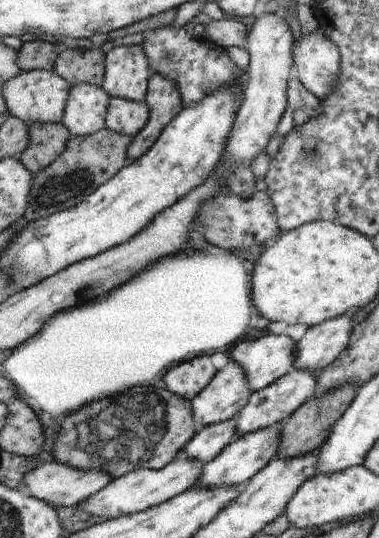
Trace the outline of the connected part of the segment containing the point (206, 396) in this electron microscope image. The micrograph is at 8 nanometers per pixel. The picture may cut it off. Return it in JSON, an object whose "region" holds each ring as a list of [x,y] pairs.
{"region":[[[230,359],[190,401],[196,433],[207,425],[235,417],[247,405],[252,393],[247,375]]]}

